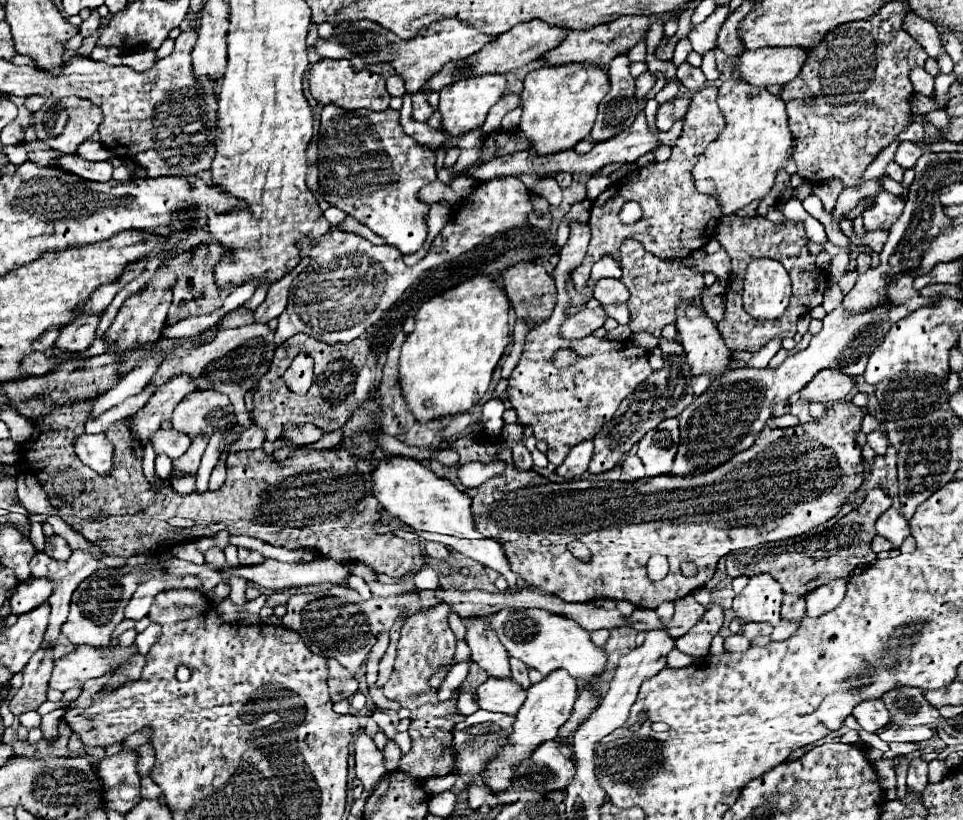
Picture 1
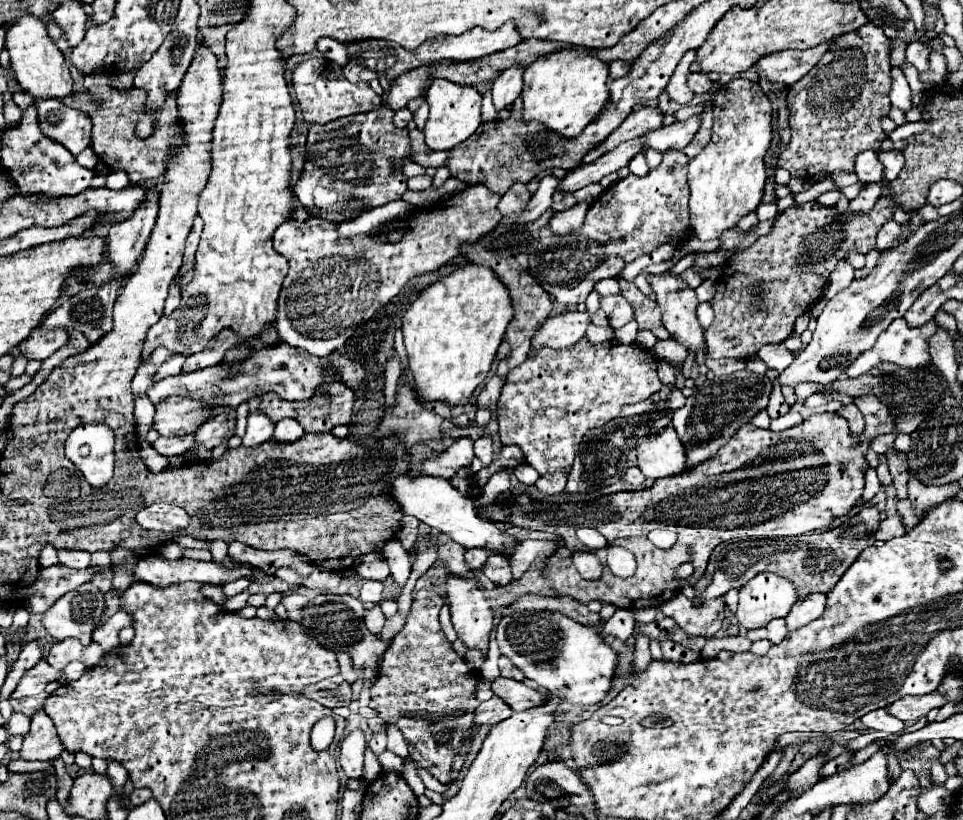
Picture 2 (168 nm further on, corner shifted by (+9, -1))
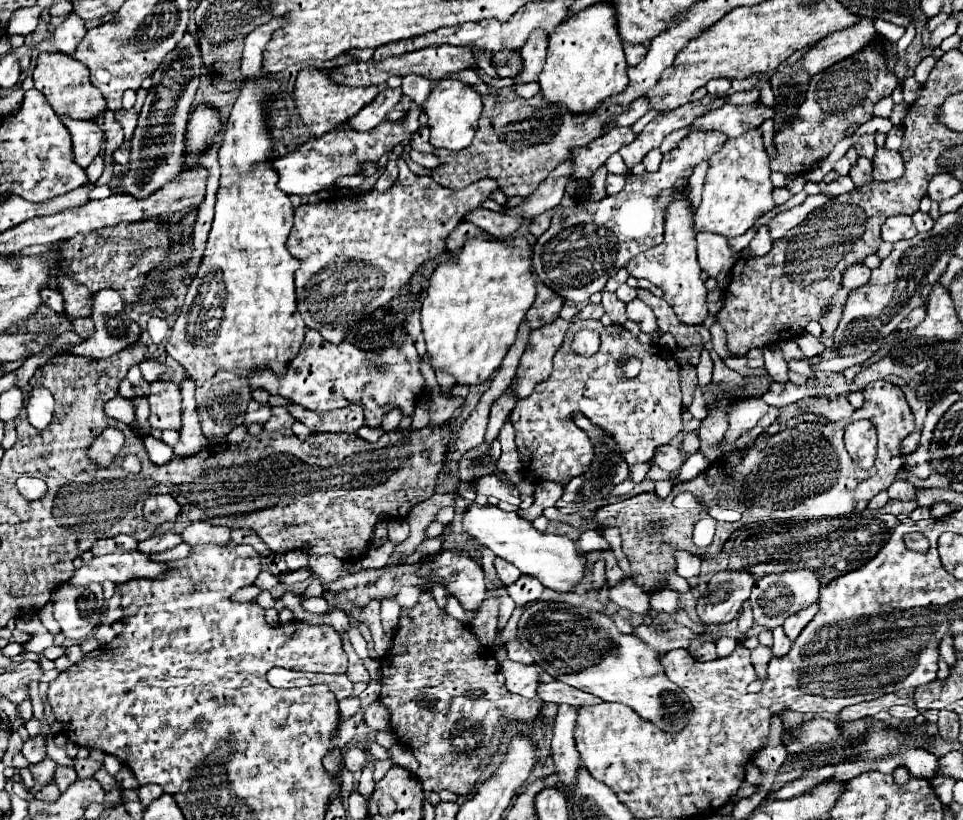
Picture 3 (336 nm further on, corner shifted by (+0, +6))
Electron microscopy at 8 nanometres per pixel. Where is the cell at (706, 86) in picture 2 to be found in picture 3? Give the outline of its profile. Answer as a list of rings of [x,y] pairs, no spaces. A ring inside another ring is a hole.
[[[715,78],[715,80],[707,82],[705,88],[709,90],[711,96],[715,96],[715,94],[721,94],[721,96],[723,96],[723,94],[729,92],[729,88],[731,88],[731,80],[727,80],[727,78]]]

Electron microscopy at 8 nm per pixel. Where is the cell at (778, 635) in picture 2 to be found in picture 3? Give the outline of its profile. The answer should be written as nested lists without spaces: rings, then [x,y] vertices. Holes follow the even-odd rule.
[[[779,626],[779,628],[775,628],[773,630],[773,636],[775,636],[775,644],[773,644],[773,654],[775,656],[785,656],[787,652],[789,652],[789,646],[791,646],[791,640],[787,638],[787,634],[785,634],[785,630]]]

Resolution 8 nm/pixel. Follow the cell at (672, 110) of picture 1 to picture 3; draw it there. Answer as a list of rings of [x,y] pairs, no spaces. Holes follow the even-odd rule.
[[[613,126],[607,134],[591,142],[589,146],[577,148],[573,152],[573,162],[575,162],[575,178],[591,178],[593,172],[605,164],[605,160],[615,154],[621,146],[629,144],[635,140],[633,128],[631,126]]]

